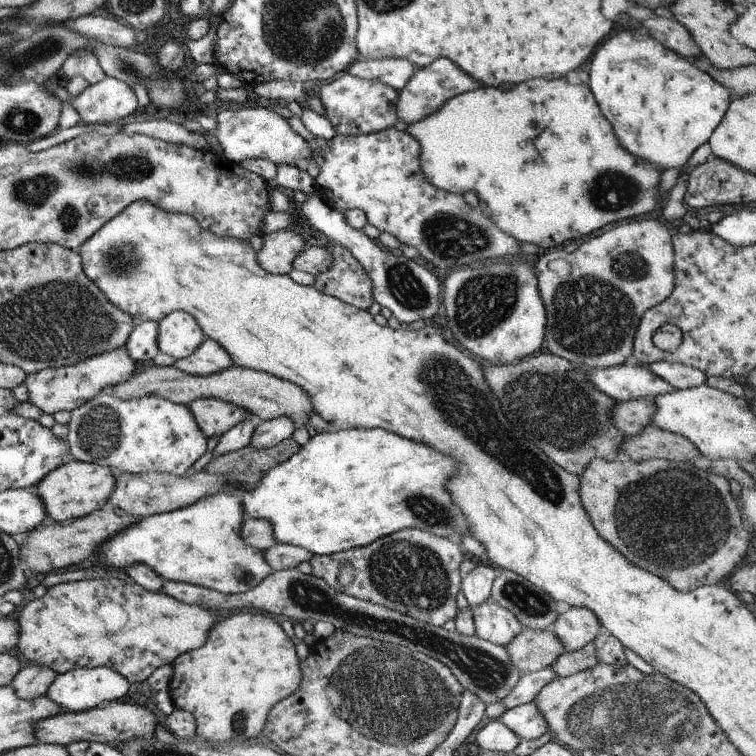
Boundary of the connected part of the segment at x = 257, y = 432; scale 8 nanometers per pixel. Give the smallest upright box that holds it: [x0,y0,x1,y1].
[250,417,295,450]

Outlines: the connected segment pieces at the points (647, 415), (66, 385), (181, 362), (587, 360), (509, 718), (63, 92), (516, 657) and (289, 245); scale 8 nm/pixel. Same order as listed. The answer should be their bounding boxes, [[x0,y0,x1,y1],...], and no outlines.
[[611,399,657,436],[23,345,140,415],[173,338,233,377],[533,219,674,369],[499,701,549,741],[43,76,139,124],[506,629,565,674],[257,229,305,275]]

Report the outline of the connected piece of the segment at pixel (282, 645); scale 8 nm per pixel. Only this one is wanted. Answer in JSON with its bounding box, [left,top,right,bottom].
[168,613,302,743]

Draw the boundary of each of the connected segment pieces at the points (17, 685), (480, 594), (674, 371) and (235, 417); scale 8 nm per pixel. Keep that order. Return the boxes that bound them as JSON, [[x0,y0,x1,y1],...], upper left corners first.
[[11,664,59,699],[461,566,498,609],[649,362,708,390],[188,398,255,438]]

